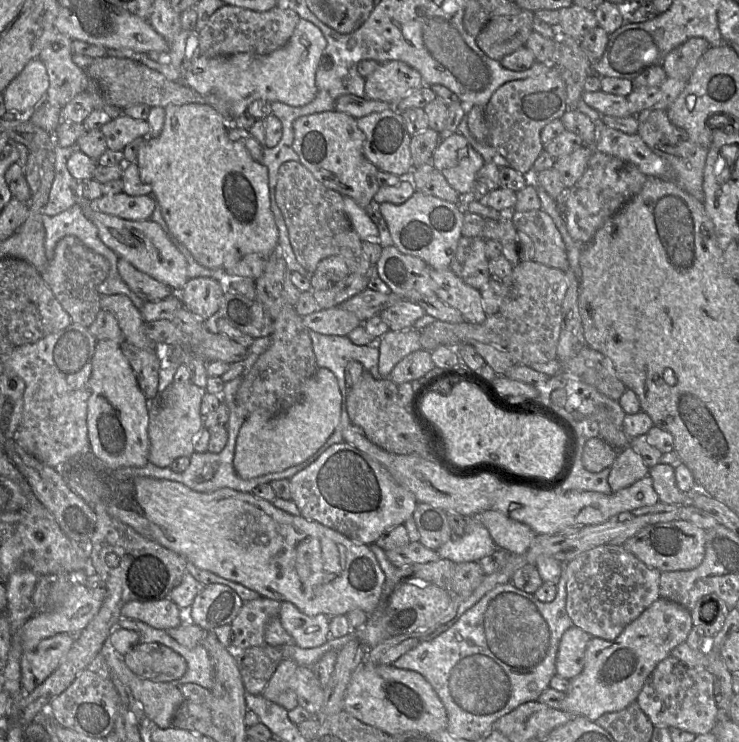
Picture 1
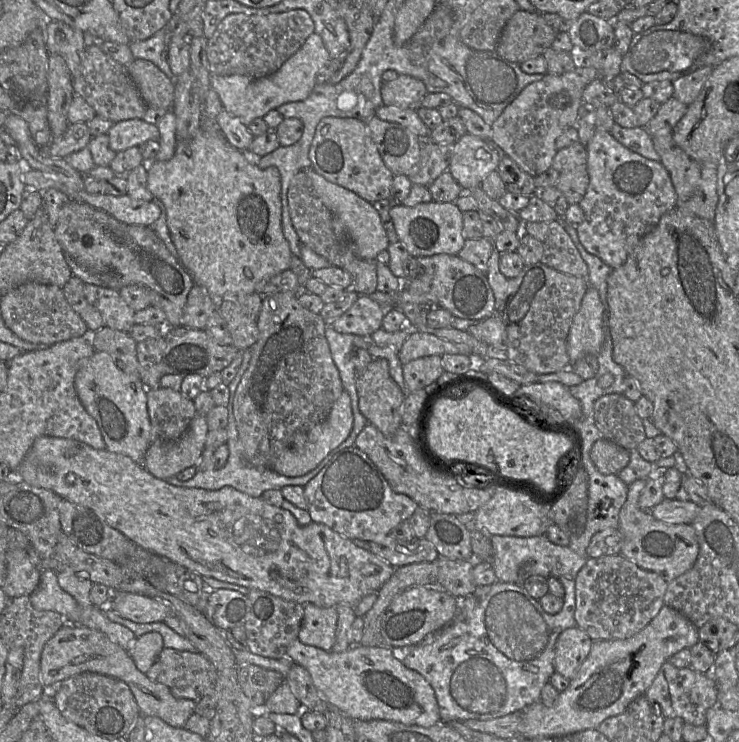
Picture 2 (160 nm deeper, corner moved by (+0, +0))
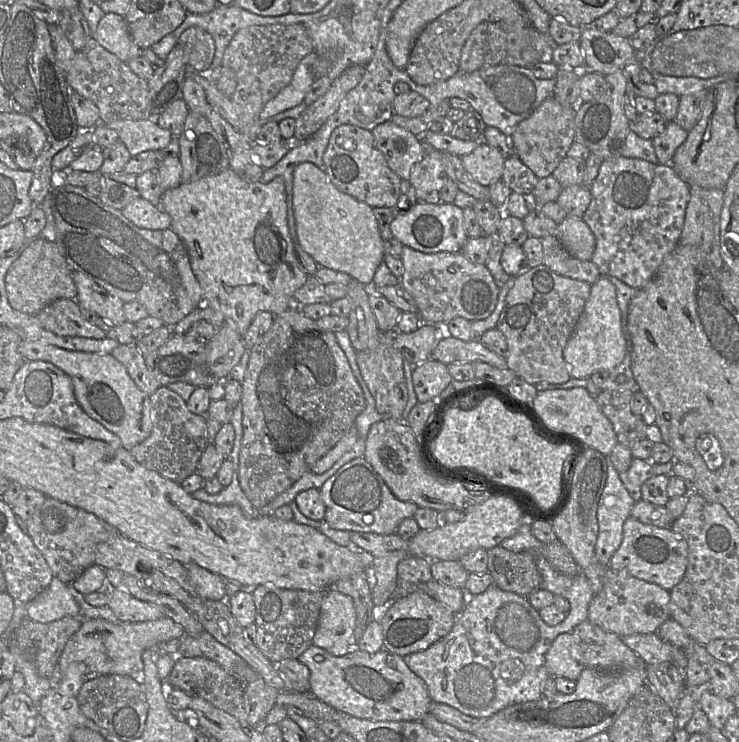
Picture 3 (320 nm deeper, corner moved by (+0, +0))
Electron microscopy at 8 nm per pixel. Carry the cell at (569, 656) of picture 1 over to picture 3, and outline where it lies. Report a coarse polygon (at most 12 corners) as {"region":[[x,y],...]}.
{"region":[[559,634],[546,653],[552,677],[576,681],[585,668],[579,638]]}

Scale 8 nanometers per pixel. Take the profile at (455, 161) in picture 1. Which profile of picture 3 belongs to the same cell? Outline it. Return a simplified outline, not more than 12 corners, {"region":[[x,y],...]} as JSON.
{"region":[[484,141],[461,160],[472,179],[502,180],[505,158]]}

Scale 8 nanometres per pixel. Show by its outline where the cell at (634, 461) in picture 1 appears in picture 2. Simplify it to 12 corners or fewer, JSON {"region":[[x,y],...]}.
{"region":[[647,479],[628,486],[620,554],[670,582],[699,553],[692,524],[639,507]]}

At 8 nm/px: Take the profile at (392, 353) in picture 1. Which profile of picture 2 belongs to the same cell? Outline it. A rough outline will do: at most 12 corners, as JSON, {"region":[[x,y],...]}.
{"region":[[411,331],[398,352],[401,364],[445,354],[470,356],[470,348]]}

